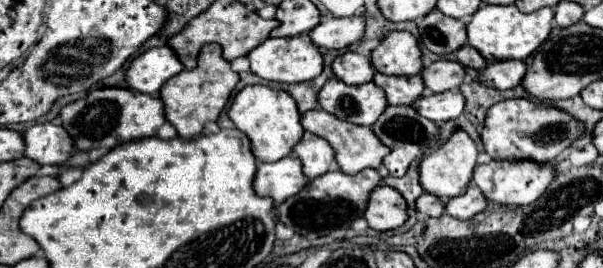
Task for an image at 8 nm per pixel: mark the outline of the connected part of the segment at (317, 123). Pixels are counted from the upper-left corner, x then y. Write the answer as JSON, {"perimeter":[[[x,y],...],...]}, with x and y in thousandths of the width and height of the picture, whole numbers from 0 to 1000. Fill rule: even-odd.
{"perimeter":[[[517,407],[511,422],[504,422],[501,437],[501,474],[514,496],[524,496],[527,511],[537,511],[551,556],[557,563],[557,601],[564,608],[564,631],[577,653],[590,653],[594,638],[607,631],[607,623],[630,623],[633,593],[647,571],[647,556],[620,504],[617,474],[604,474],[604,466],[587,466],[587,459],[574,459],[534,407]]]}

